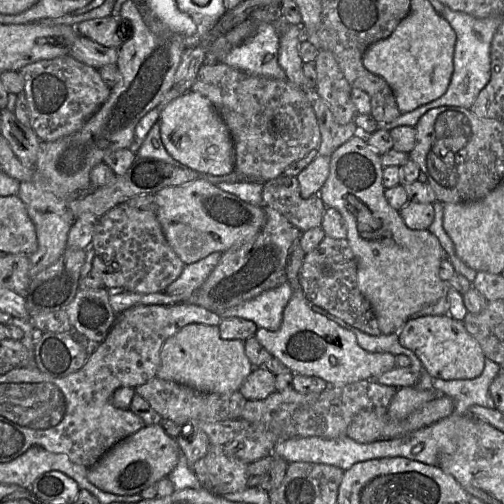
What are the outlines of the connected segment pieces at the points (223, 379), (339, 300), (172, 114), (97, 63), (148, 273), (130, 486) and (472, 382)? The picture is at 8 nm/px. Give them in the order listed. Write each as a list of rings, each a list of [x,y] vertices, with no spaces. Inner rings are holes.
[[[200,323],[188,324],[169,337],[161,348],[160,358],[156,378],[187,385],[203,393],[224,394],[239,391],[245,379],[254,370],[254,366],[245,354],[245,341],[222,339],[218,326]]]
[[[326,235],[314,250],[305,255],[298,279],[311,304],[327,310],[368,335],[382,334],[370,303],[358,288],[357,263],[346,239]]]
[[[191,90],[172,100],[160,113],[160,135],[167,152],[179,163],[201,174],[228,175],[235,170],[230,131],[209,99]]]
[[[77,36],[69,55],[84,64],[99,69],[108,64],[116,65],[118,48],[103,46],[87,37]]]
[[[121,203],[98,218],[90,247],[105,261],[111,261],[124,278],[124,289],[150,294],[164,291],[182,273],[185,263],[171,248],[154,210],[142,210]]]
[[[160,424],[146,425],[110,448],[95,465],[88,468],[87,479],[103,492],[116,495],[139,494],[177,466],[181,450]]]
[[[486,358],[483,372],[473,379],[443,380],[433,379],[433,387],[441,396],[449,396],[454,401],[453,413],[467,416],[472,405],[495,408],[489,387],[503,370],[499,364]]]

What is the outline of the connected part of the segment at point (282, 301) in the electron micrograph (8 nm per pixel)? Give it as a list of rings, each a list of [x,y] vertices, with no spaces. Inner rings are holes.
[[[289,283],[267,290],[257,297],[238,306],[224,310],[220,316],[235,317],[254,322],[258,328],[278,331],[281,327],[283,311],[289,303],[293,289]]]

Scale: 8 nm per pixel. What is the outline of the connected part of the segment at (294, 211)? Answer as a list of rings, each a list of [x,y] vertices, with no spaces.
[[[280,175],[264,183],[263,205],[281,213],[302,233],[321,225],[327,206],[319,195],[303,198],[296,176]]]

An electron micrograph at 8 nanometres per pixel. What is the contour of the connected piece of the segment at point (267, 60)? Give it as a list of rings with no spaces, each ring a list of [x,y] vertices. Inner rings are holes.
[[[260,22],[253,37],[227,52],[221,63],[247,74],[285,80],[278,63],[280,34],[273,25]]]

